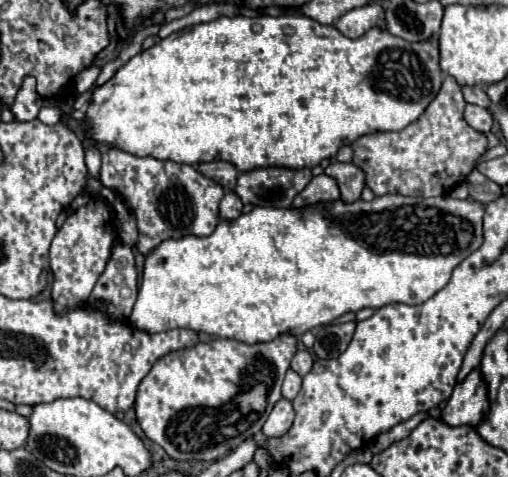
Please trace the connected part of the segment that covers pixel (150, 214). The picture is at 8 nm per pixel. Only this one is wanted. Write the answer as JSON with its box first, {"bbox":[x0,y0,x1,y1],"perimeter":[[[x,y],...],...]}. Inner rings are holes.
{"bbox":[100,146,224,256],"perimeter":[[[116,146],[108,148],[102,154],[100,182],[106,188],[120,192],[134,212],[138,222],[138,242],[136,248],[148,256],[160,242],[172,238],[192,236],[208,236],[218,224],[218,204],[224,196],[220,184],[210,178],[204,178],[190,164],[178,164],[172,160],[156,160],[156,158],[138,158],[126,150]]]}

